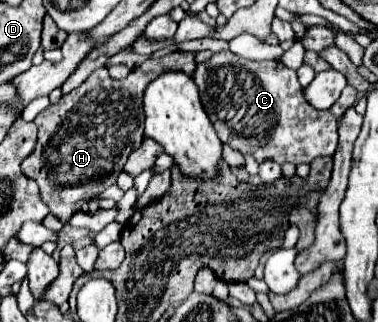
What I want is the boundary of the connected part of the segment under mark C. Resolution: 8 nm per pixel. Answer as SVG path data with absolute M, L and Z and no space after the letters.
M233 52L213 54L211 60L197 66L193 80L199 88L203 108L209 114L217 130L217 136L223 142L229 144L233 150L241 152L243 156L251 154L257 162L273 160L277 164L285 164L285 162L311 164L317 156L333 156L337 148L337 120L339 116L345 114L347 108L351 108L357 102L357 96L359 96L353 86L347 86L341 92L339 100L329 110L313 110L303 96L297 74L289 70L285 64L281 64L279 60L253 62L253 60L239 58Z

